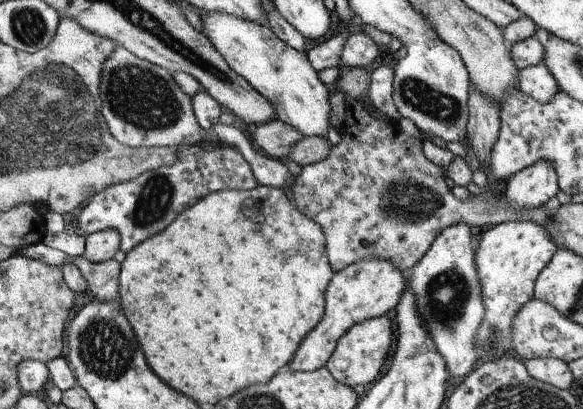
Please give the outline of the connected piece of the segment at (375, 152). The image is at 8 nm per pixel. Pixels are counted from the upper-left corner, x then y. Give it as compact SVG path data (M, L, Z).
M338 67L340 69L340 76L337 80L338 91L344 93L346 97L346 102L343 106L342 117L344 118L344 124L340 129L340 135L342 135L342 141L337 145L332 145L330 153L326 159L320 159L315 163L310 163L302 168L302 173L295 177L292 188L292 193L294 194L294 201L296 202L296 208L303 212L306 217L312 219L318 226L321 227L324 233L324 239L326 239L326 255L328 255L329 263L333 273L338 273L342 271L345 266L350 265L350 263L356 263L356 261L361 261L362 259L388 259L388 261L395 262L398 264L398 269L404 271L405 273L410 272L411 268L424 257L428 252L428 249L432 246L432 243L436 240L436 237L450 225L456 225L456 223L466 223L466 225L472 226L484 226L484 225L497 225L501 222L514 222L514 221L533 221L533 223L538 223L538 225L546 225L552 221L553 211L548 211L545 205L539 207L512 207L508 205L508 201L502 197L493 200L481 202L478 198L473 197L473 199L457 199L448 187L448 181L440 167L434 165L426 159L423 149L422 140L415 139L414 137L408 137L404 131L399 126L398 120L382 121L378 117L374 117L370 111L366 111L364 103L369 101L368 99L368 87L370 87L371 74L363 68L350 68L350 67Z

